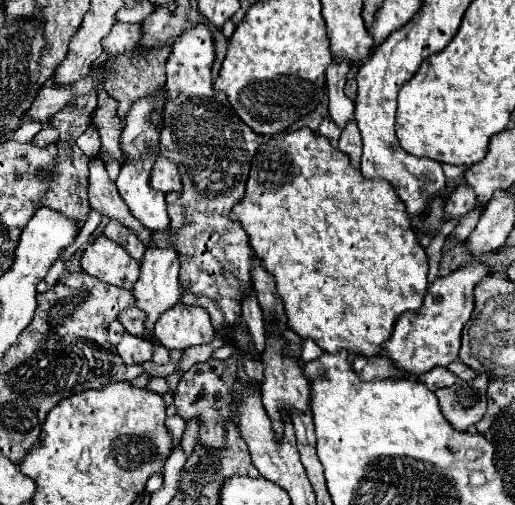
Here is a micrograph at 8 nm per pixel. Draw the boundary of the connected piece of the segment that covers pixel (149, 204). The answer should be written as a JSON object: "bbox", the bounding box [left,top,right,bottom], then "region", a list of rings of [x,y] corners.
{"bbox":[117,91,169,231],"region":[[[165,91],[141,99],[131,107],[131,113],[127,115],[125,121],[125,129],[121,135],[121,149],[127,155],[127,163],[121,165],[121,175],[117,179],[117,189],[121,199],[125,201],[125,205],[129,207],[131,215],[135,219],[139,219],[149,231],[165,231],[169,227],[169,215],[167,215],[167,205],[165,205],[165,193],[159,193],[155,189],[151,189],[151,185],[147,183],[147,177],[151,175],[151,167],[155,163],[155,155],[159,153],[159,129],[155,125],[151,125],[151,113],[157,109],[157,105],[163,105],[167,99]]]}

